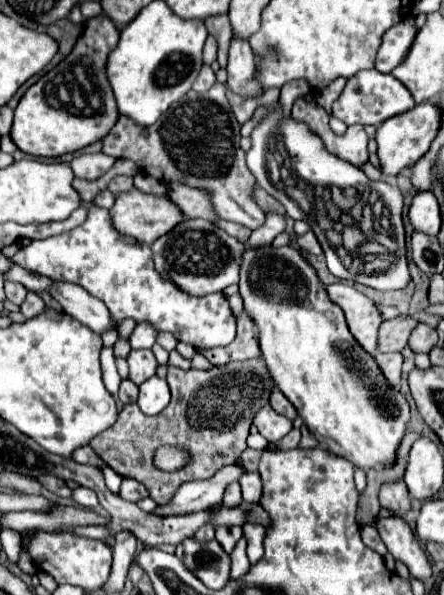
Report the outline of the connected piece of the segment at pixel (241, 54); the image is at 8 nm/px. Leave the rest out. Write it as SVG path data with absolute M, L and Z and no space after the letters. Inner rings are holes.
M231 38L227 72L229 72L227 86L233 92L237 92L241 96L251 96L251 94L257 94L259 92L259 84L253 80L255 58L253 58L249 40Z

